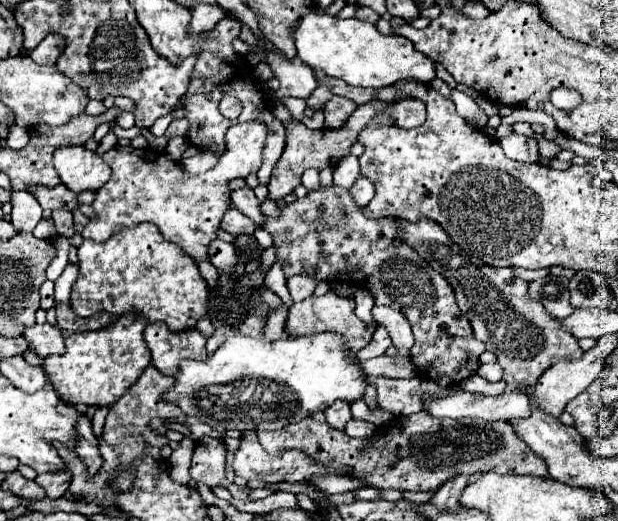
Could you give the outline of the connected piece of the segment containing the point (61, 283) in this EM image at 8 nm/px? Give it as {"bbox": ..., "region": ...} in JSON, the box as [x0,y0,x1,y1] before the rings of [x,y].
{"bbox":[55,262,79,304],"region":[[[69,262],[69,264],[65,266],[65,270],[63,270],[63,274],[55,280],[55,302],[57,302],[57,304],[69,302],[71,286],[73,286],[73,282],[75,282],[75,278],[77,278],[77,272],[79,272],[77,264],[71,264],[71,262]]]}

